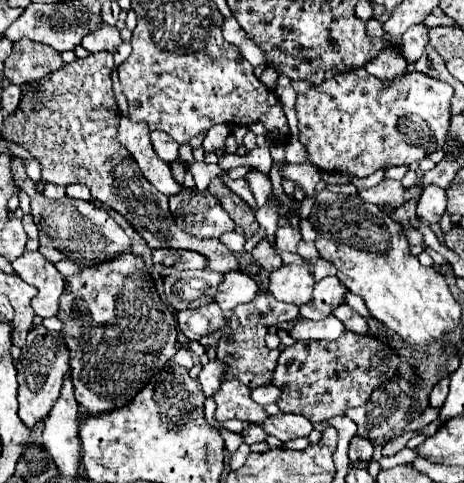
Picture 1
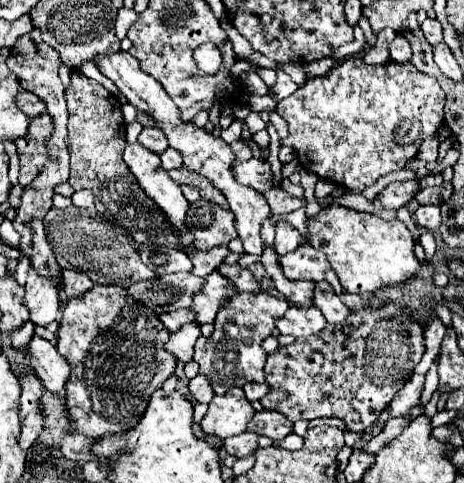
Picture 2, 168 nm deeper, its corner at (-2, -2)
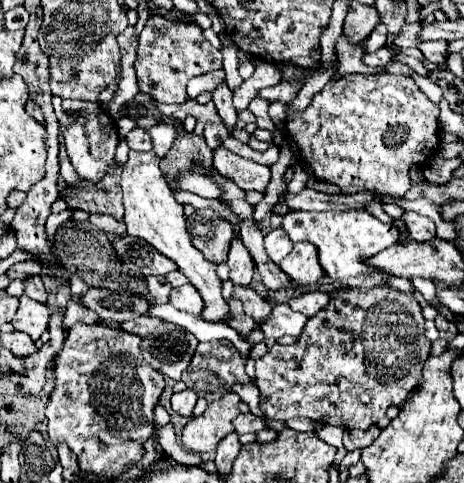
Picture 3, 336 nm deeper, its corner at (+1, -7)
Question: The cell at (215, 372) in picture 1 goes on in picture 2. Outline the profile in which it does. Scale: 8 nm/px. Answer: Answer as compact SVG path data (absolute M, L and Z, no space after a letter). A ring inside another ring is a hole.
M196 375L192 381L190 381L190 391L194 393L194 397L200 401L200 403L210 403L212 397L214 397L214 389L208 381L206 375Z

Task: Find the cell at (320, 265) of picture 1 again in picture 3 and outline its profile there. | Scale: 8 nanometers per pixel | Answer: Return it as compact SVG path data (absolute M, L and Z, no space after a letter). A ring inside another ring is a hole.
M313 290L313 292L303 292L301 296L293 296L289 300L289 306L297 312L303 312L305 316L315 316L321 308L325 308L329 302L329 294L321 292L321 290Z

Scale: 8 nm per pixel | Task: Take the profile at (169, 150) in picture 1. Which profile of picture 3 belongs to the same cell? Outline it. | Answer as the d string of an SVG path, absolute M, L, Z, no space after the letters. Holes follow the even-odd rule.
M133 128L133 130L127 134L127 144L129 144L131 150L139 150L139 152L149 152L149 150L153 150L151 136L147 134L145 128Z

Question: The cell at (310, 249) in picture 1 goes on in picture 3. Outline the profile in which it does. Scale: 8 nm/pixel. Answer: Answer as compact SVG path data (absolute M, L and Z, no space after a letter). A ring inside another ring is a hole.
M129 152L129 162L121 170L121 188L123 188L123 204L125 204L125 226L127 234L137 236L151 244L159 254L173 260L193 284L201 298L203 298L203 312L201 318L207 322L227 322L231 318L231 310L221 296L221 280L215 274L215 268L201 252L191 244L191 238L185 228L183 218L183 206L173 198L173 190L167 186L161 168L159 168L159 156L151 152Z

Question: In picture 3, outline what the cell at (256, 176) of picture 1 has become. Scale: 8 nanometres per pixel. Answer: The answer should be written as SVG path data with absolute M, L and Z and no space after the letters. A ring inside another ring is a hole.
M223 146L213 150L213 166L217 168L217 172L229 180L233 180L241 190L257 190L257 192L265 192L271 172L267 166L255 164L251 160L245 160L229 150L225 150Z

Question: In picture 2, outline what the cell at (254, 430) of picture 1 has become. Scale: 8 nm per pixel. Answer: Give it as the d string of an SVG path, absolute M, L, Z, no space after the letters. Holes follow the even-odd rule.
M244 431L240 435L224 439L224 447L234 457L248 457L258 447L258 435L252 431Z

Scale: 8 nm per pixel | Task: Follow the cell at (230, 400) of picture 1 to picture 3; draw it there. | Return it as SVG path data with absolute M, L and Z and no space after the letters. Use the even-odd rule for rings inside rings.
M229 392L217 402L211 402L201 416L191 418L181 432L181 444L199 454L213 454L219 440L231 434L235 428L231 420L239 416L239 396Z

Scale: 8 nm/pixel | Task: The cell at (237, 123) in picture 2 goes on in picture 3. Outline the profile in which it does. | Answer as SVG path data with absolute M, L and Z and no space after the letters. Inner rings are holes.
M209 122L209 124L205 124L203 136L205 136L205 140L207 140L209 148L211 148L211 150L215 150L217 146L221 146L221 144L223 144L223 140L225 140L225 138L229 138L229 132L227 132L227 128L225 128L223 124Z

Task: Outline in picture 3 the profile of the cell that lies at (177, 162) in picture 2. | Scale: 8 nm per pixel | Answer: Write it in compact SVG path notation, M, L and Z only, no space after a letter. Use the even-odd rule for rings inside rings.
M159 124L159 126L149 128L147 132L149 132L151 140L153 140L153 150L163 158L169 152L169 148L171 148L171 144L175 140L175 128L171 124Z

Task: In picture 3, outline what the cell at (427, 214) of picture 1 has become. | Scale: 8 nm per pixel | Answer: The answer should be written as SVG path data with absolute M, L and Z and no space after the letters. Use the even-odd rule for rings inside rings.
M403 212L403 220L407 224L407 230L409 230L409 236L411 240L415 242L427 242L431 238L435 238L435 224L433 220L421 216L421 214L415 214L415 212Z

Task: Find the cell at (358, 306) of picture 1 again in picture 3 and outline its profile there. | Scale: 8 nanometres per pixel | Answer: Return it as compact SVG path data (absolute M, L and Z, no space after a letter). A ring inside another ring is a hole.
M307 242L295 244L289 256L285 256L279 266L293 282L303 286L317 284L319 278L325 274L317 258L317 248L313 248L313 244Z

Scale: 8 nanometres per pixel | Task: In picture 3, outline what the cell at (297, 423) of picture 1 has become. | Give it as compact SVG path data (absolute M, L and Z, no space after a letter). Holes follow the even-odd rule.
M247 412L247 414L239 414L239 416L233 420L233 428L235 428L237 434L247 434L247 432L253 432L253 434L255 434L255 432L267 428L267 424L265 424L263 418L257 418L257 416L253 416L251 412Z

